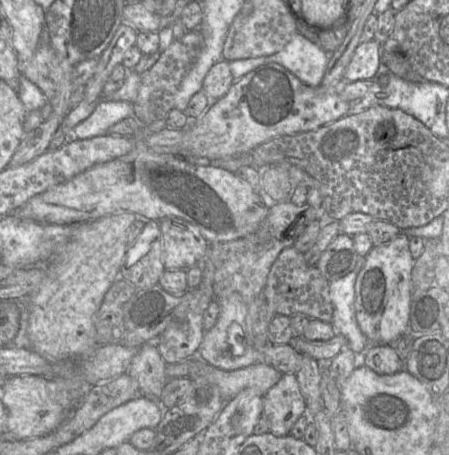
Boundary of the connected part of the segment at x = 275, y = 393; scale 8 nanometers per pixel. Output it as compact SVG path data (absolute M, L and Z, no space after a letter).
M282 374L278 382L263 396L262 415L269 421L269 432L275 436L287 435L294 423L306 414L306 402L296 375Z

